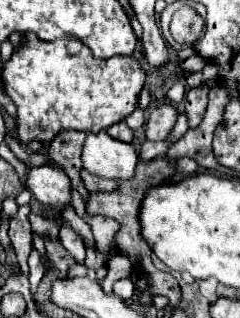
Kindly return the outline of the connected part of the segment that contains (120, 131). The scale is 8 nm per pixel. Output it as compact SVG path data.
M125 121L111 125L111 127L107 129L107 133L109 133L113 139L119 139L119 141L123 141L123 143L131 143L131 139L133 139L133 131L127 127Z

